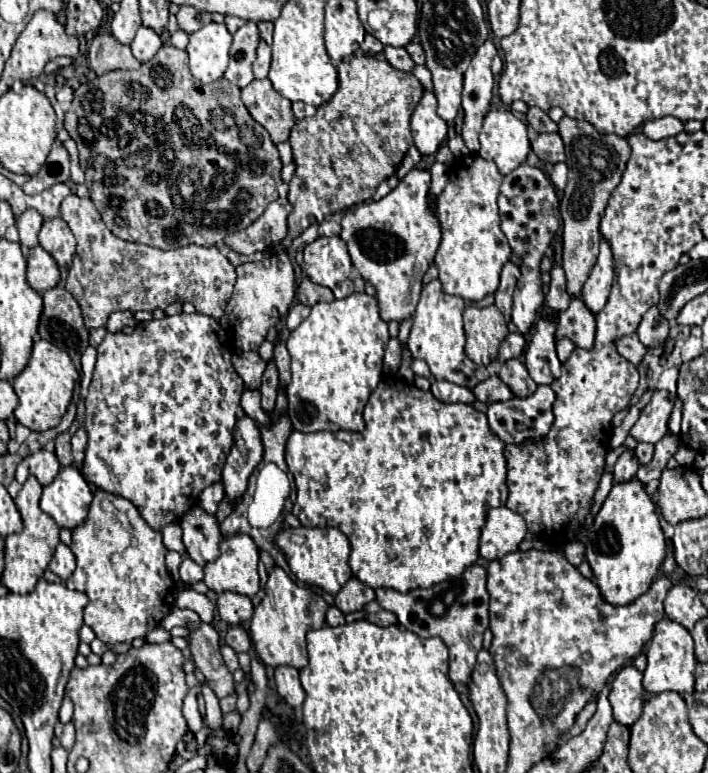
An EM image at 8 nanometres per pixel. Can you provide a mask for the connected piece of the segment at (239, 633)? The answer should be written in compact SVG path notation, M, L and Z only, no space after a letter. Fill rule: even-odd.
M236 625L236 627L230 627L224 641L236 651L236 653L248 653L252 647L251 638L248 637L246 629Z

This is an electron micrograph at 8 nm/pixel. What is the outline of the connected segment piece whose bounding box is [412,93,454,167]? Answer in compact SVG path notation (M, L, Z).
M424 93L422 101L418 103L418 107L412 115L414 145L422 157L436 155L436 161L442 161L446 167L450 167L454 161L454 155L450 153L448 145L442 145L442 141L446 139L446 133L448 133L448 127L446 127L444 119L440 119L436 115L434 93Z

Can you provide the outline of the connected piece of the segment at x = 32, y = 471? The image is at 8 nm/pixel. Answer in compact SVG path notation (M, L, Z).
M42 449L38 453L32 453L32 455L24 457L24 461L16 469L16 481L24 483L30 475L34 475L40 481L40 485L46 487L54 481L58 471L60 471L60 465L58 465L56 455Z

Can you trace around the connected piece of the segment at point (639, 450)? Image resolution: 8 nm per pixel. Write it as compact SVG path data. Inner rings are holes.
M638 443L638 447L634 449L634 453L636 453L640 465L644 465L644 463L648 463L652 459L652 447L654 447L652 443Z

